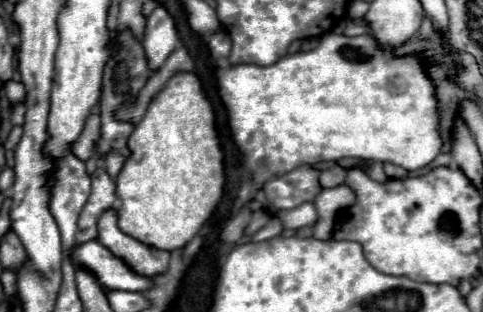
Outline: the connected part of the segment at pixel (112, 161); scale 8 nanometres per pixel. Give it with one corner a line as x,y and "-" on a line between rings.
107,151
105,153
105,163
107,163
107,173
111,175
111,179
115,179
117,177
117,173
121,171
121,167
123,167
123,155
115,155
115,151

